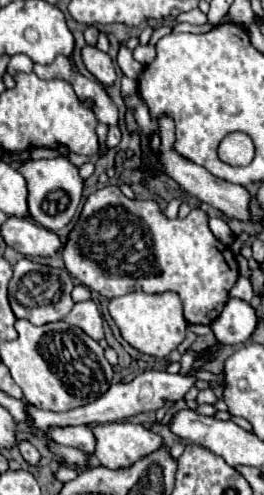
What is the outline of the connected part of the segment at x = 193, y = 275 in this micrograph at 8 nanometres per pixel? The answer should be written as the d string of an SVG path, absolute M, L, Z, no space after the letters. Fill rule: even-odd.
M104 187L88 195L80 219L68 233L68 239L62 247L62 259L72 277L108 299L126 295L130 291L174 291L184 303L184 319L188 323L202 325L210 325L210 319L220 315L220 309L226 305L228 291L234 287L240 275L234 251L212 235L208 227L208 215L202 209L192 209L184 219L168 219L156 201L128 199L118 187Z

